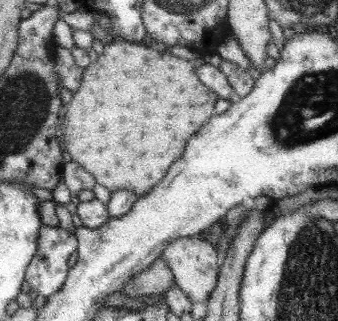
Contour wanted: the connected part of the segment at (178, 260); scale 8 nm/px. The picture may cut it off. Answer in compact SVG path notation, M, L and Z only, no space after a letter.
M198 236L184 237L173 240L169 246L161 252L160 258L169 265L170 272L173 273L173 281L178 289L184 292L190 303L205 303L209 300L216 285L218 276L218 258L216 258L215 246L210 246L208 242Z

